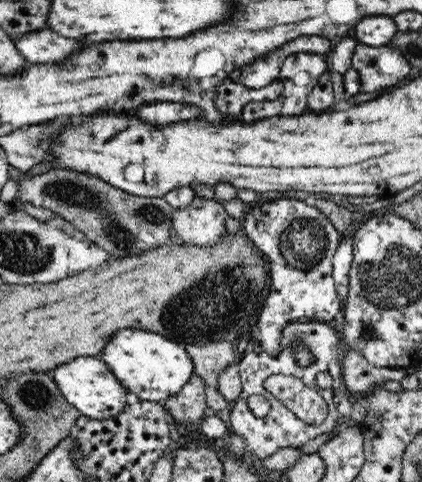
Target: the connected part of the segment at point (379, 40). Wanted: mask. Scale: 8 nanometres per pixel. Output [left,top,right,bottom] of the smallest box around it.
[355,16,397,47]

